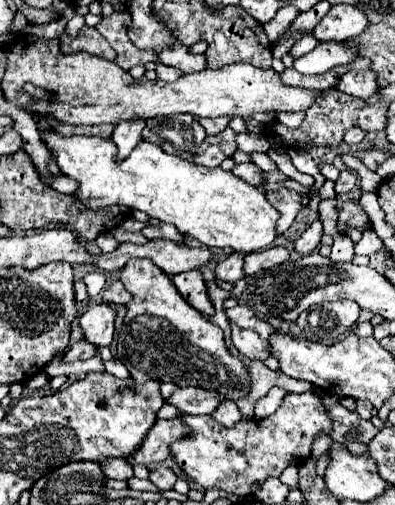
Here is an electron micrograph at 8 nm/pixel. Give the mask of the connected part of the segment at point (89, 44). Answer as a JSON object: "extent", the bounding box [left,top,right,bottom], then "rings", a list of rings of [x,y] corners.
{"extent":[59,26,115,60],"rings":[[[83,26],[75,38],[71,38],[71,36],[67,36],[63,32],[59,36],[59,40],[61,40],[61,50],[63,52],[85,50],[85,52],[89,52],[93,56],[101,56],[105,60],[113,60],[115,58],[115,50],[111,50],[109,42],[95,28],[89,28],[89,26]]]}

